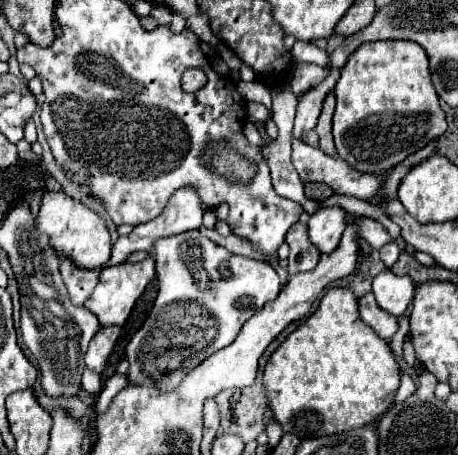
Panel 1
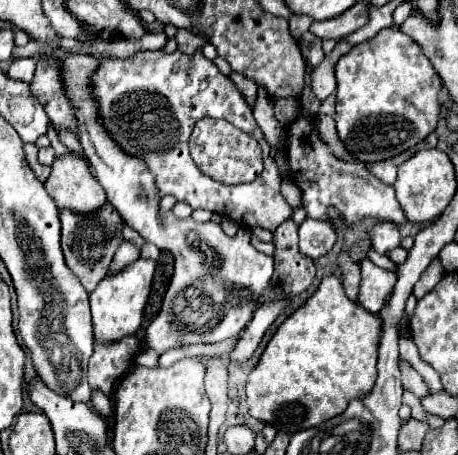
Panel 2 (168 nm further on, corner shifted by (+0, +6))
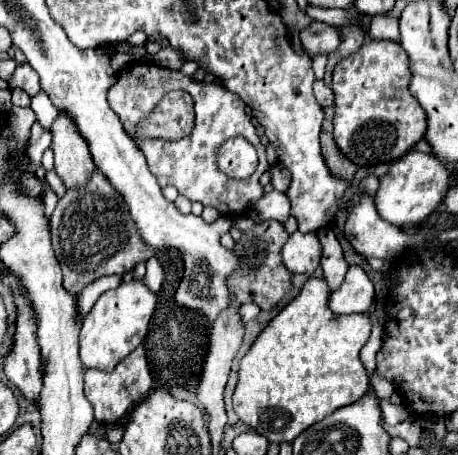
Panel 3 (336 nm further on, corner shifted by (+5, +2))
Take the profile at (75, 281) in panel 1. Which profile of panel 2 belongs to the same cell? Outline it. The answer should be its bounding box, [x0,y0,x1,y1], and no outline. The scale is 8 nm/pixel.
[61,204,123,292]

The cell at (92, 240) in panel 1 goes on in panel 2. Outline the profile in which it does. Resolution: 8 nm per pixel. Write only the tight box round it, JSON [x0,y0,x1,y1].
[45,154,107,214]

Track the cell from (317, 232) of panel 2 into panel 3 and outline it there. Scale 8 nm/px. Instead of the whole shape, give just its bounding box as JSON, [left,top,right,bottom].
[280,232,320,274]

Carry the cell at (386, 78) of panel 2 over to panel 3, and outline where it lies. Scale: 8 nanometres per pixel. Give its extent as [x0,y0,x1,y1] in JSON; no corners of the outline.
[331,40,426,166]

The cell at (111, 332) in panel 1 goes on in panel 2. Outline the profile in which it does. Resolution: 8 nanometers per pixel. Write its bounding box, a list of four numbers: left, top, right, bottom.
[87,336,139,396]

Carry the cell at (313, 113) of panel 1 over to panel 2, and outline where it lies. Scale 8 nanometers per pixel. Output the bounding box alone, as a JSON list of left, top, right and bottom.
[311,42,351,100]

